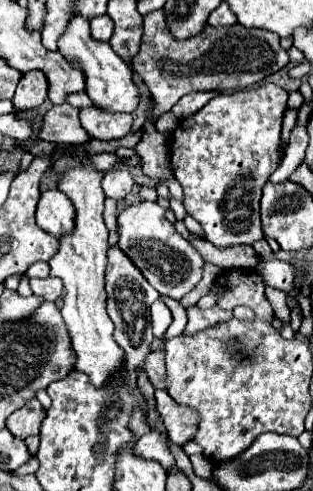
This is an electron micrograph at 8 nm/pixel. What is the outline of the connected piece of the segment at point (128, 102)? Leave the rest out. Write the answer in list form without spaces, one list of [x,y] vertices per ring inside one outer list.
[[[74,17],[66,33],[58,39],[58,49],[62,55],[66,55],[66,59],[70,59],[70,63],[78,65],[84,71],[86,93],[98,109],[106,113],[134,113],[136,111],[140,91],[132,81],[132,69],[114,53],[114,49],[108,43],[100,43],[90,37],[88,21],[82,21],[82,17]]]

